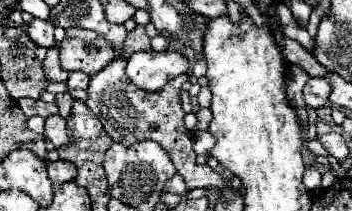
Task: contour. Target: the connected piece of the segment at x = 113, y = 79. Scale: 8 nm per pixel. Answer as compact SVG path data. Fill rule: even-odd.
M115 60L111 62L107 68L103 68L103 72L91 76L91 84L89 84L89 92L87 92L87 106L93 114L99 116L99 120L103 122L103 128L107 130L107 134L125 146L131 146L135 142L141 140L155 140L161 144L161 148L169 154L169 158L173 160L177 174L185 178L187 186L193 188L225 188L227 180L211 170L207 164L205 166L197 166L195 164L195 152L193 152L193 138L191 132L185 128L185 110L181 104L181 86L183 82L189 80L187 74L177 76L175 80L171 80L171 84L167 84L167 88L163 88L163 92L155 92L155 96L151 96L149 92L139 92L139 88L135 88L131 84L131 80L127 80L125 76L125 60Z

